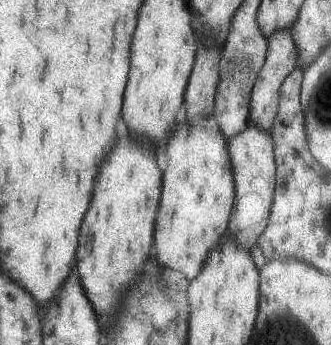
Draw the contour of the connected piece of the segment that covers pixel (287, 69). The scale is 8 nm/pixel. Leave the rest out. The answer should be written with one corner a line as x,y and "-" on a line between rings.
291,29
275,31
268,39
268,52
265,63
259,72
259,77
255,81
249,99
249,119
253,125
261,125
267,133
273,129
273,121
277,115
278,105
280,102
280,89
285,81
285,77
296,68
298,63
297,48
295,40
291,35

